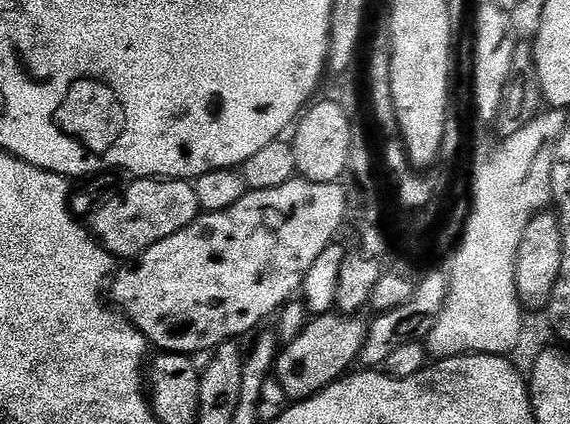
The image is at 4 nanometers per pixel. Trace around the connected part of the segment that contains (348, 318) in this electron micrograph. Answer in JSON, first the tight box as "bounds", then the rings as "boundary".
{"bounds":[274,311,368,402],"boundary":[[[335,311],[313,316],[276,354],[274,379],[282,383],[289,402],[305,401],[345,376],[359,362],[362,343],[366,343],[368,321],[360,315],[341,315]]]}

